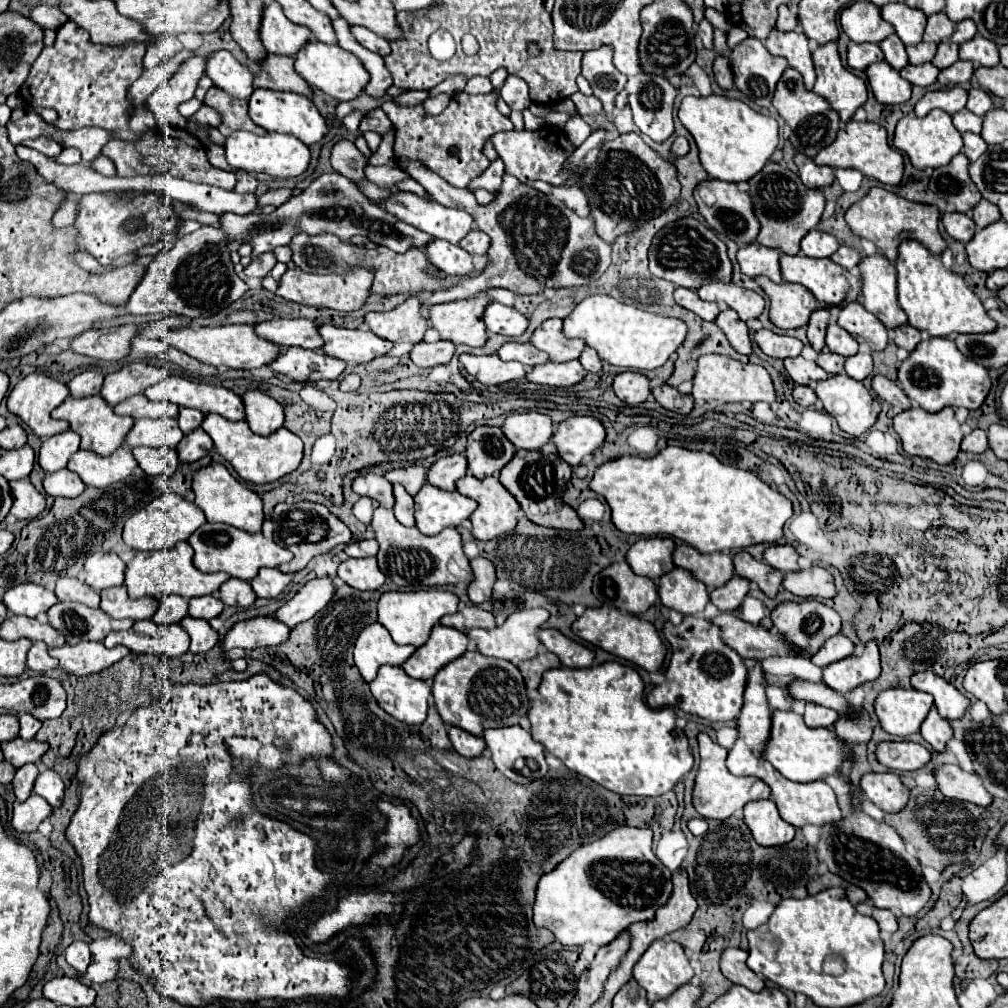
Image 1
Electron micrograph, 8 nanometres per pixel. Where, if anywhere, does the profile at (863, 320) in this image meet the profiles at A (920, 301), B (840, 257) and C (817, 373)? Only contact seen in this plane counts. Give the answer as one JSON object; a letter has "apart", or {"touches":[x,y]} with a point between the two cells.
{"A":"apart","B":"apart","C":"apart"}

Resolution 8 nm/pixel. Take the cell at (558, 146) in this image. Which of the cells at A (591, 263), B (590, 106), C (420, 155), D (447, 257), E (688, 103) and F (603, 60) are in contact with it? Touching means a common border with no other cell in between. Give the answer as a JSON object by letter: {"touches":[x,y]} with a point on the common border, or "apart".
{"A":{"touches":[516,178]},"B":"apart","C":{"touches":[498,131]},"D":"apart","E":"apart","F":"apart"}

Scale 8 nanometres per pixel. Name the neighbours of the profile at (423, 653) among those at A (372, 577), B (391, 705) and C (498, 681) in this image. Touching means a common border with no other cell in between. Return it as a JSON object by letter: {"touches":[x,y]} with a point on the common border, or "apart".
{"A":"apart","B":{"touches":[414,677]},"C":{"touches":[446,665]}}

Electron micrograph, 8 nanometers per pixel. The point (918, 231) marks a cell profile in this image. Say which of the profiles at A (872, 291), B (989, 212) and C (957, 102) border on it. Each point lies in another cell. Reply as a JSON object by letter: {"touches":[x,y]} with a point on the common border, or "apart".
{"A":{"touches":[886,257]},"B":"apart","C":"apart"}

